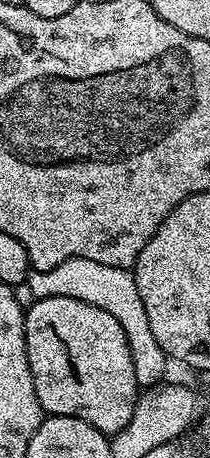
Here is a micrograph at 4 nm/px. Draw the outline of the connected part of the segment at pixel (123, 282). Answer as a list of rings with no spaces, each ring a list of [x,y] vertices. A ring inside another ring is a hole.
[[[71,258],[51,270],[30,271],[28,288],[33,300],[79,298],[79,302],[91,302],[91,306],[99,306],[99,310],[107,310],[111,318],[147,316],[147,310],[143,310],[143,298],[139,298],[139,286],[135,282],[132,271],[127,268],[103,266],[103,262],[91,262],[91,258]]]

